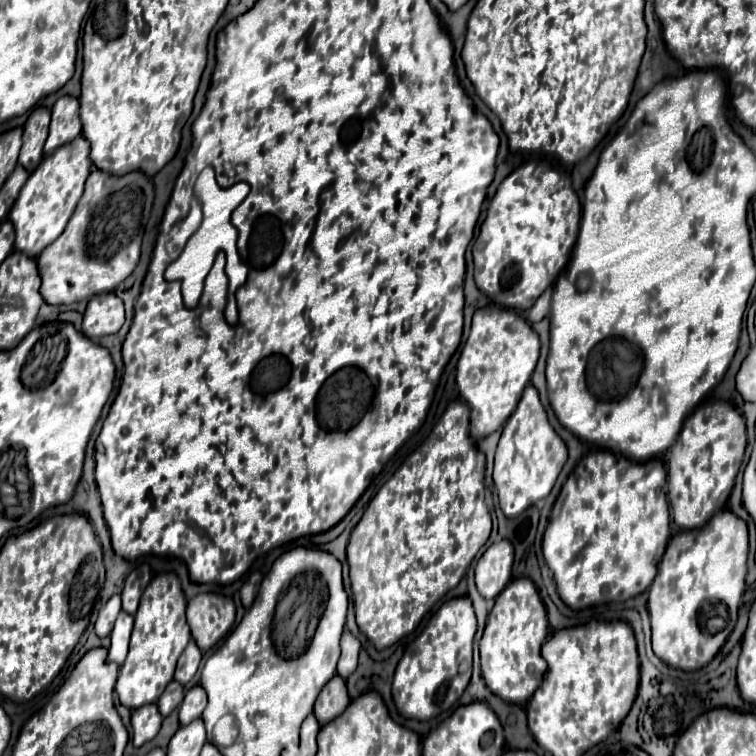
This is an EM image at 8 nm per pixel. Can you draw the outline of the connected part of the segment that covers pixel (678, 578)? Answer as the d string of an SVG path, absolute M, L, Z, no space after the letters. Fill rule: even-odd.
M729 509L715 513L713 519L703 529L681 531L675 537L671 537L663 561L659 565L659 573L653 585L649 587L647 599L653 629L653 653L663 663L681 671L697 671L717 655L717 651L723 647L723 643L727 641L737 623L737 609L745 593L747 551L749 551L747 525ZM719 603L727 607L725 615L719 615Z

